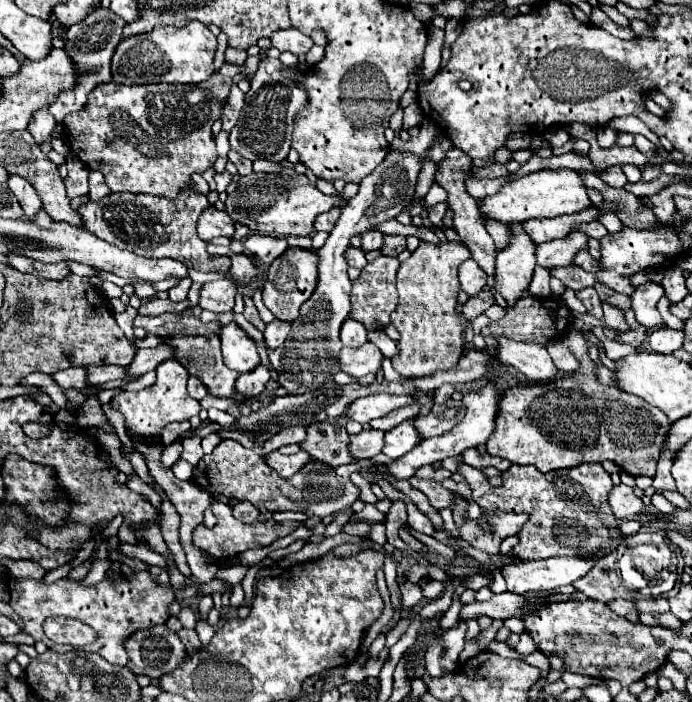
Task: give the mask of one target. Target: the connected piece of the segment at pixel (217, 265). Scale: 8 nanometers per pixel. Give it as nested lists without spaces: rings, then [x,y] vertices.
[[[188,183],[188,189],[182,189],[178,199],[162,199],[158,195],[134,195],[134,193],[110,193],[100,201],[86,201],[80,207],[82,225],[86,231],[94,233],[96,237],[126,249],[134,251],[136,255],[148,259],[162,259],[170,257],[186,267],[196,271],[230,271],[230,257],[212,257],[206,251],[206,243],[196,233],[196,221],[200,213],[208,207],[208,199],[204,193],[198,193]]]

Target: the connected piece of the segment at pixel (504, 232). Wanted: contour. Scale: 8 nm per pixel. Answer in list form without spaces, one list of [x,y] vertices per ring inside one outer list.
[[[488,219],[488,221],[486,221],[486,229],[488,229],[490,237],[494,239],[496,249],[498,249],[498,251],[502,251],[502,249],[506,247],[506,243],[510,241],[510,237],[512,237],[512,233],[510,233],[508,225],[502,225],[502,223],[498,223],[498,221]]]

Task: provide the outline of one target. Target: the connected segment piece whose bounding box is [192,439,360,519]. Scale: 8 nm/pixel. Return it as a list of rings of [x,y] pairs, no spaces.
[[[230,439],[226,441],[220,441],[220,445],[210,453],[210,455],[204,455],[198,465],[194,467],[194,483],[198,487],[202,487],[206,493],[214,495],[214,491],[218,495],[224,495],[228,499],[238,499],[238,501],[250,501],[260,513],[276,513],[276,511],[302,511],[306,513],[308,517],[316,515],[316,517],[326,517],[326,515],[334,515],[342,509],[348,509],[360,495],[360,489],[350,481],[350,479],[342,479],[338,475],[334,475],[334,469],[332,467],[326,467],[324,463],[318,463],[318,459],[310,459],[304,467],[300,467],[290,479],[282,479],[276,471],[272,471],[264,457],[258,455],[256,451],[252,449],[246,449]]]

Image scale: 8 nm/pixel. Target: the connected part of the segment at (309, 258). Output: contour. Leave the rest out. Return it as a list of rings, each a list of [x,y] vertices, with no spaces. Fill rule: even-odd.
[[[288,249],[268,269],[268,279],[262,291],[264,305],[274,313],[274,317],[292,323],[292,319],[298,319],[302,303],[314,293],[314,283],[318,283],[318,255],[314,251]]]

